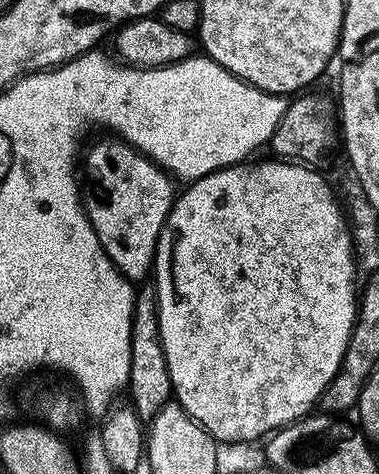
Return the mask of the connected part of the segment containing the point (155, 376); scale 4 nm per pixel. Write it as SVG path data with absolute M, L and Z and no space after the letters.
M143 285L147 287L138 288L136 297L135 297L135 308L133 309L133 321L131 322L131 336L129 337L129 381L126 385L126 390L131 391L131 399L129 399L130 404L135 408L137 417L144 421L150 421L151 419L157 417L157 413L160 409L166 405L166 403L172 402L173 392L171 390L171 378L169 377L169 365L165 361L165 349L161 345L161 329L159 328L159 301L157 298L157 292L154 286Z

